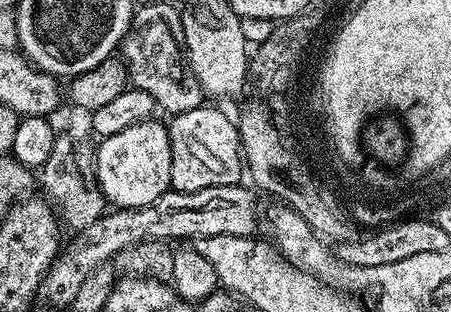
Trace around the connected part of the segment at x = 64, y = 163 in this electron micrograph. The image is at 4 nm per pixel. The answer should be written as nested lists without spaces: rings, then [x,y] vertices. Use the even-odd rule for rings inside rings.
[[[64,135],[58,136],[55,147],[51,151],[51,159],[47,159],[47,163],[41,166],[39,170],[39,185],[40,188],[45,188],[46,194],[44,193],[44,196],[51,200],[60,224],[66,230],[80,231],[86,229],[88,225],[95,223],[95,219],[99,219],[107,212],[106,199],[101,193],[101,188],[97,186],[95,161],[91,156],[91,149],[88,149],[85,145],[76,145],[71,138],[64,137]]]

